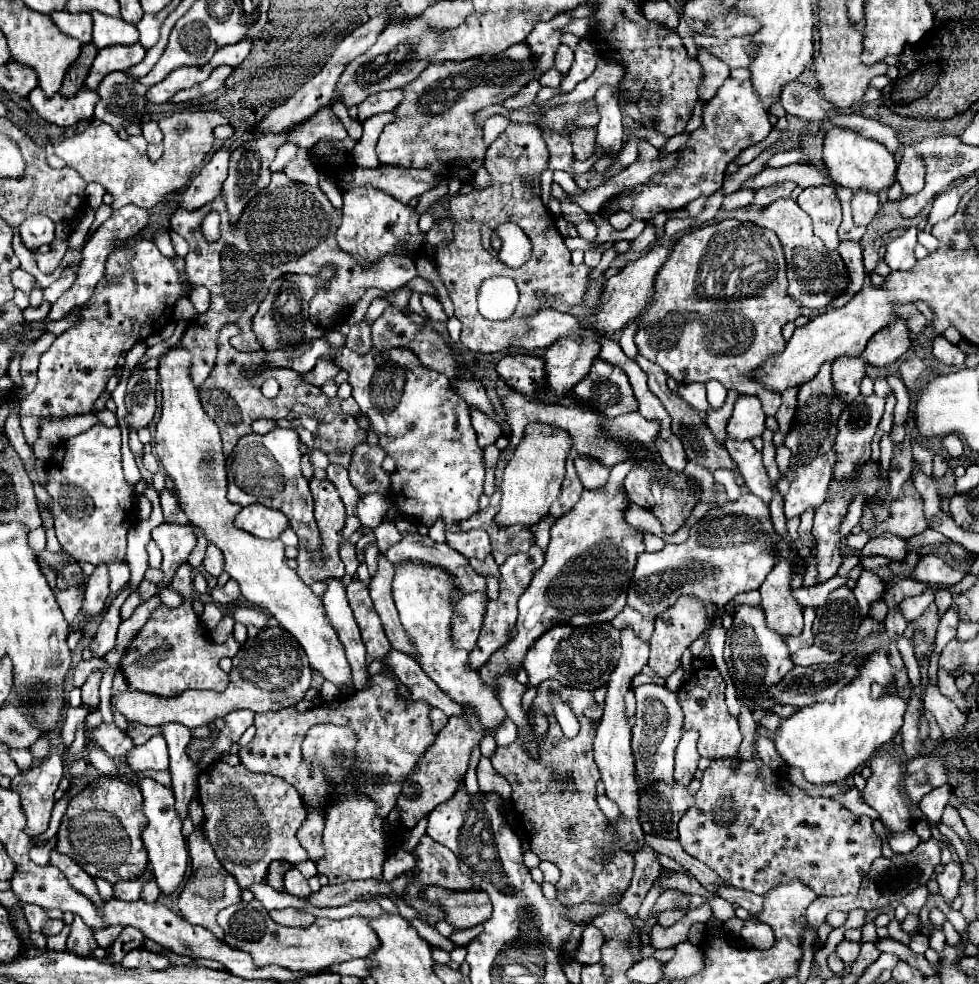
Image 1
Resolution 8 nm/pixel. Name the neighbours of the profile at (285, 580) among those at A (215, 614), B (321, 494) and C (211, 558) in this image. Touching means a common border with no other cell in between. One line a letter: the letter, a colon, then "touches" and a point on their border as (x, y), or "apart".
A: apart
B: touches (301, 578)
C: touches (221, 554)

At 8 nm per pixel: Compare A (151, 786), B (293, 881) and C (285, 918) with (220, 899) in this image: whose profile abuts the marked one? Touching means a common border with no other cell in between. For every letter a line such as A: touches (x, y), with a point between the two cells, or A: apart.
A: touches (187, 849)
B: apart
C: apart

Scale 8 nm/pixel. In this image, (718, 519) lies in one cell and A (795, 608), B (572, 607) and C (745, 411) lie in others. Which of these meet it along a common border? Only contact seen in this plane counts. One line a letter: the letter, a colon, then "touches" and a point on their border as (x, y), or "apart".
A: touches (765, 577)
B: touches (630, 576)
C: apart

